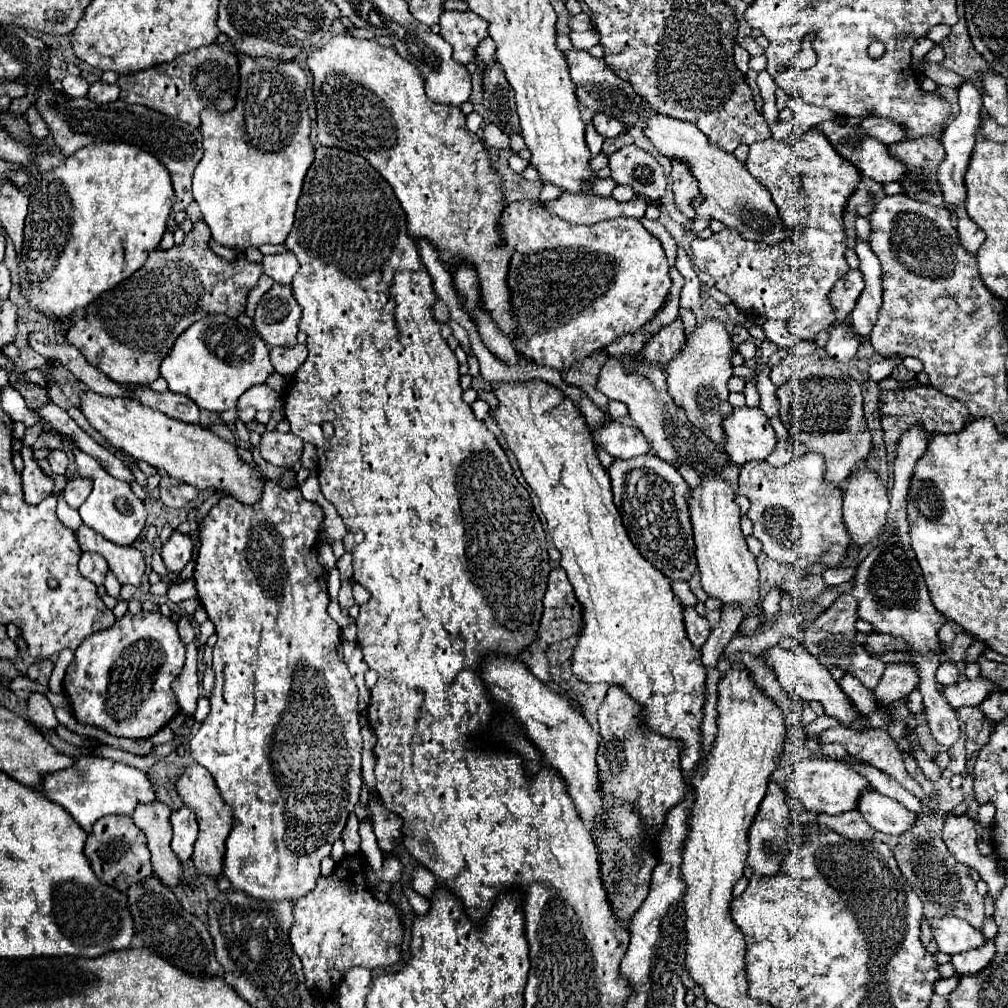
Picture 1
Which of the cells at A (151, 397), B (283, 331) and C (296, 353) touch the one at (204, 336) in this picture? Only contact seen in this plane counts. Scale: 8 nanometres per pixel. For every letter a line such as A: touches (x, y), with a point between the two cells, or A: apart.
A: touches (187, 396)
B: touches (263, 340)
C: touches (270, 360)

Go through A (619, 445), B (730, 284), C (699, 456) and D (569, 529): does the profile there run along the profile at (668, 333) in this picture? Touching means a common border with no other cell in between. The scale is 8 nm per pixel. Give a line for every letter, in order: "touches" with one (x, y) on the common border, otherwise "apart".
A: apart
B: apart
C: touches (654, 365)
D: apart

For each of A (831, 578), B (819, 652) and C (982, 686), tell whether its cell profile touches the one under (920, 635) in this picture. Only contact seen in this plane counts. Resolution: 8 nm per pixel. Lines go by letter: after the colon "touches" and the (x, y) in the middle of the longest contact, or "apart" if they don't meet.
A: touches (854, 574)
B: touches (855, 603)
C: touches (945, 698)

